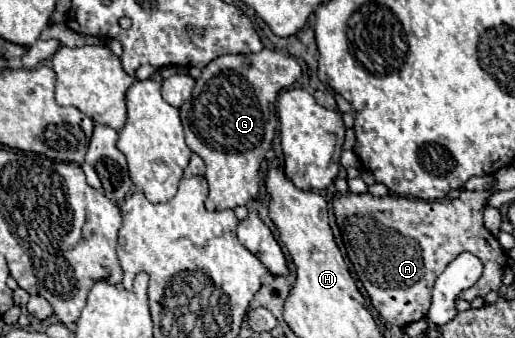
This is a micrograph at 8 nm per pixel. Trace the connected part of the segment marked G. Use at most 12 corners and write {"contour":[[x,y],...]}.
{"contour":[[270,47],[222,55],[180,107],[208,211],[256,199],[278,93],[300,75]]}

